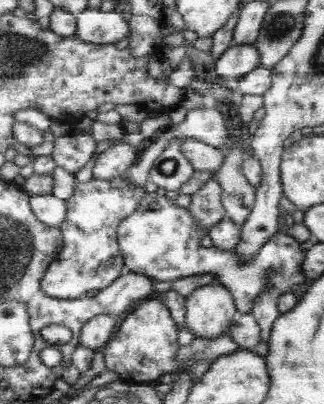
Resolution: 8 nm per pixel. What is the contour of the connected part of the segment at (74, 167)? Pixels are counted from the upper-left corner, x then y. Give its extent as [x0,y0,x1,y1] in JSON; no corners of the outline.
[52,131,97,174]

